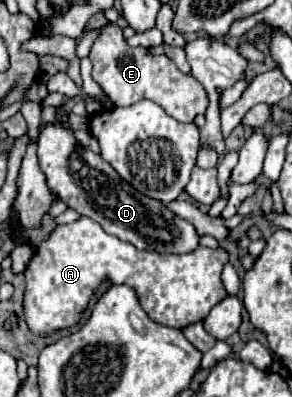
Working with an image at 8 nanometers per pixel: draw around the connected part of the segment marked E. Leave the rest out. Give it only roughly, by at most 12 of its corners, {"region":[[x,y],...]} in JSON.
{"region":[[98,28],[92,78],[114,106],[148,98],[194,122],[208,96],[166,54]]}

